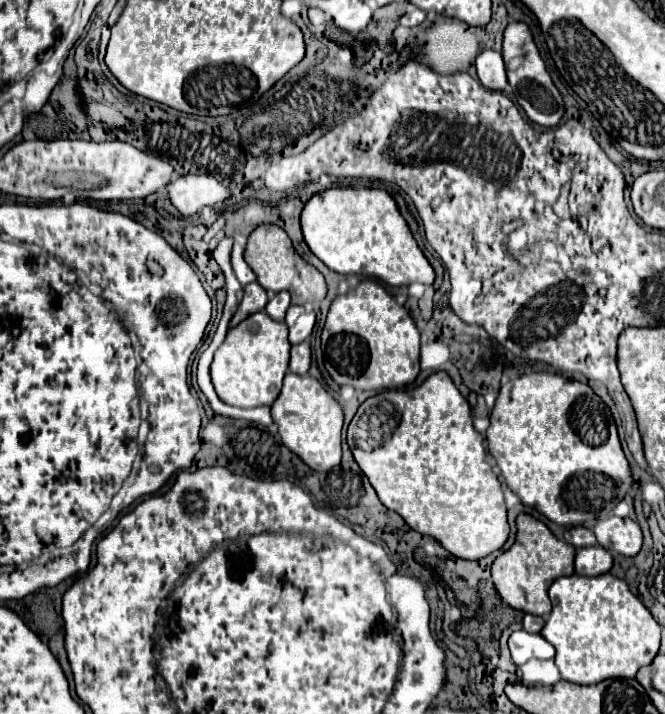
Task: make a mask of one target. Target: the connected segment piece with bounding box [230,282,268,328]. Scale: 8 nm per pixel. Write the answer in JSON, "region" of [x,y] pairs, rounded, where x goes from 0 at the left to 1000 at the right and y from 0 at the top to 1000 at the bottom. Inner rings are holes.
{"region":[[[379,395],[367,403],[367,417],[358,429],[358,437],[349,443],[346,448],[346,459],[358,457],[358,451],[364,451],[367,445],[373,445],[376,440],[385,440],[391,434],[397,434],[403,417],[400,417],[400,406],[388,398],[388,395]]]}

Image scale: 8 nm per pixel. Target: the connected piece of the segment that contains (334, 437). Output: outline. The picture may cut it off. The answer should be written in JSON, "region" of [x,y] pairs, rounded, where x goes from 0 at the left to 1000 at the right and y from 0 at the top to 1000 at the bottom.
{"region":[[[433,521],[427,527],[427,541],[415,563],[409,566],[409,585],[418,594],[418,608],[424,622],[451,639],[451,644],[475,661],[493,661],[511,650],[511,602],[514,602],[514,571],[487,546],[487,541],[469,527],[445,527]]]}

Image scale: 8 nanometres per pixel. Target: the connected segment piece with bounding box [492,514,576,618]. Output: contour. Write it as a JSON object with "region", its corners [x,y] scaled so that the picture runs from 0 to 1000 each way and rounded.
{"region":[[[779,720],[776,739],[779,745],[773,762],[740,790],[743,824],[764,849],[821,866],[827,860],[824,824],[836,810],[863,804],[866,768],[848,756],[839,756],[818,731],[797,720]]]}

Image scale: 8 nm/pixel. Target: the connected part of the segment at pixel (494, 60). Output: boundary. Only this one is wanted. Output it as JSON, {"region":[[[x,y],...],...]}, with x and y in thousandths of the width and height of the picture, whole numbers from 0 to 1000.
{"region":[[[725,70],[716,81],[716,98],[719,98],[719,109],[728,123],[749,126],[749,129],[761,123],[764,112],[761,112],[761,98],[758,98],[752,73]]]}

